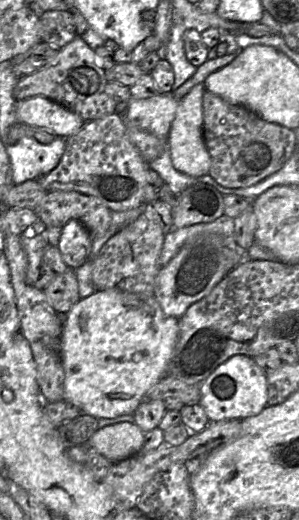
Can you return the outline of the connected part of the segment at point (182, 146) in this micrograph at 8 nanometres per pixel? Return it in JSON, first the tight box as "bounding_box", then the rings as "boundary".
{"bounding_box":[167,84,211,177],"boundary":[[[204,84],[195,85],[180,101],[167,136],[168,150],[174,168],[188,176],[199,177],[209,174],[211,160],[203,137]]]}

